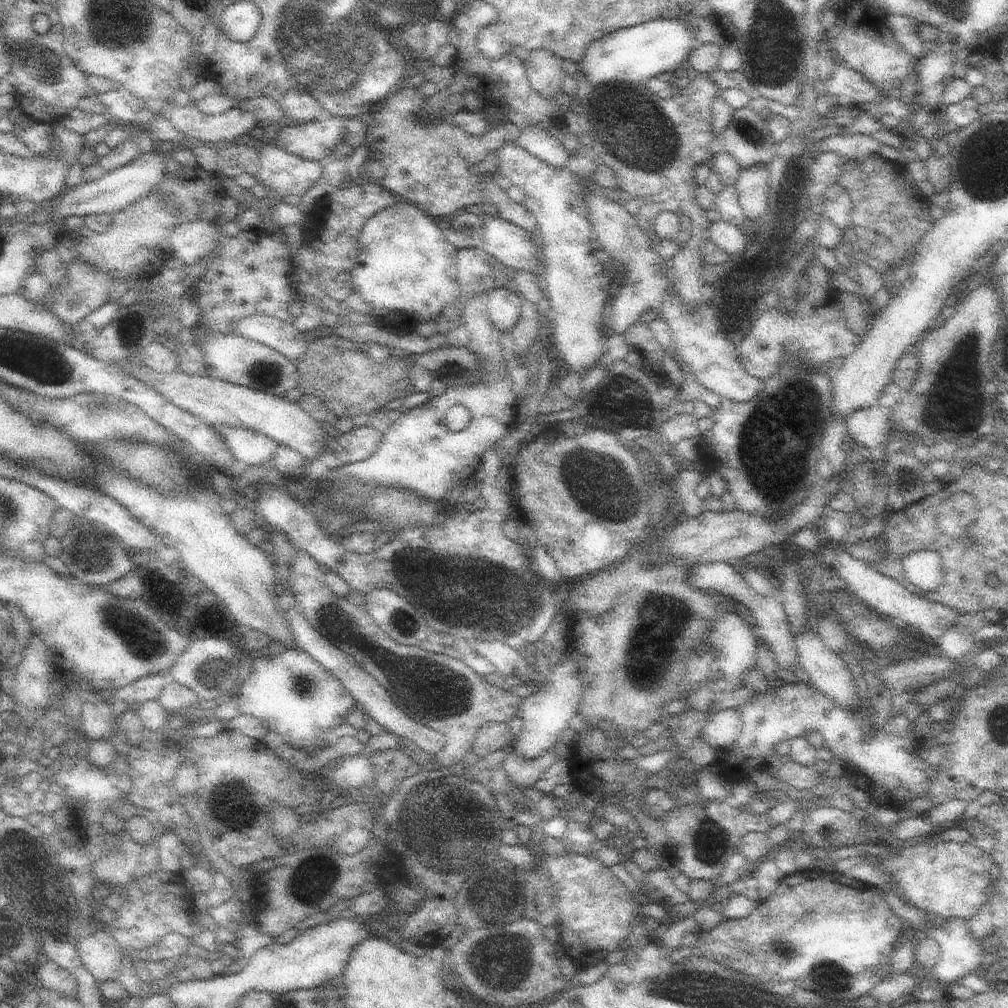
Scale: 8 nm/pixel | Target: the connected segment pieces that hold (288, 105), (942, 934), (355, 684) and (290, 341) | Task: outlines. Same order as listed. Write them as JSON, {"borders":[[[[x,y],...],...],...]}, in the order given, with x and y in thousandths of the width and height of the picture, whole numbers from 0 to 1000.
{"borders":[[[[288,87],[278,103],[284,113],[283,120],[288,122],[305,122],[319,118],[323,109],[313,95],[297,87]]],[[[946,910],[935,915],[927,925],[921,925],[932,937],[934,947],[925,964],[933,976],[950,975],[952,970],[974,960],[976,937],[961,924],[959,913]]],[[[285,605],[290,625],[296,634],[297,641],[304,646],[312,655],[314,655],[321,663],[324,663],[337,677],[344,683],[344,686],[353,693],[356,700],[361,703],[365,712],[371,713],[377,720],[380,720],[384,726],[393,729],[396,733],[401,732],[410,737],[411,741],[417,742],[428,751],[432,751],[438,743],[443,740],[443,733],[434,724],[421,720],[406,710],[403,710],[391,698],[386,688],[377,681],[377,678],[364,668],[347,650],[339,647],[336,643],[329,640],[324,633],[315,629],[306,617],[306,614],[296,605]]],[[[251,312],[234,316],[233,329],[273,345],[294,360],[298,359],[305,342],[303,330],[270,313]]]]}

